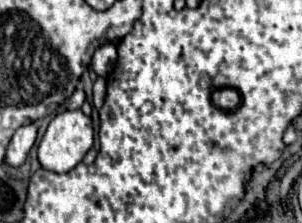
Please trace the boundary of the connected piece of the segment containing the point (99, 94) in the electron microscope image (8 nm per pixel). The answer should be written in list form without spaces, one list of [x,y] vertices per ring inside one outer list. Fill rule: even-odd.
[[[98,77],[92,88],[92,102],[96,109],[100,109],[106,96],[106,80]]]

